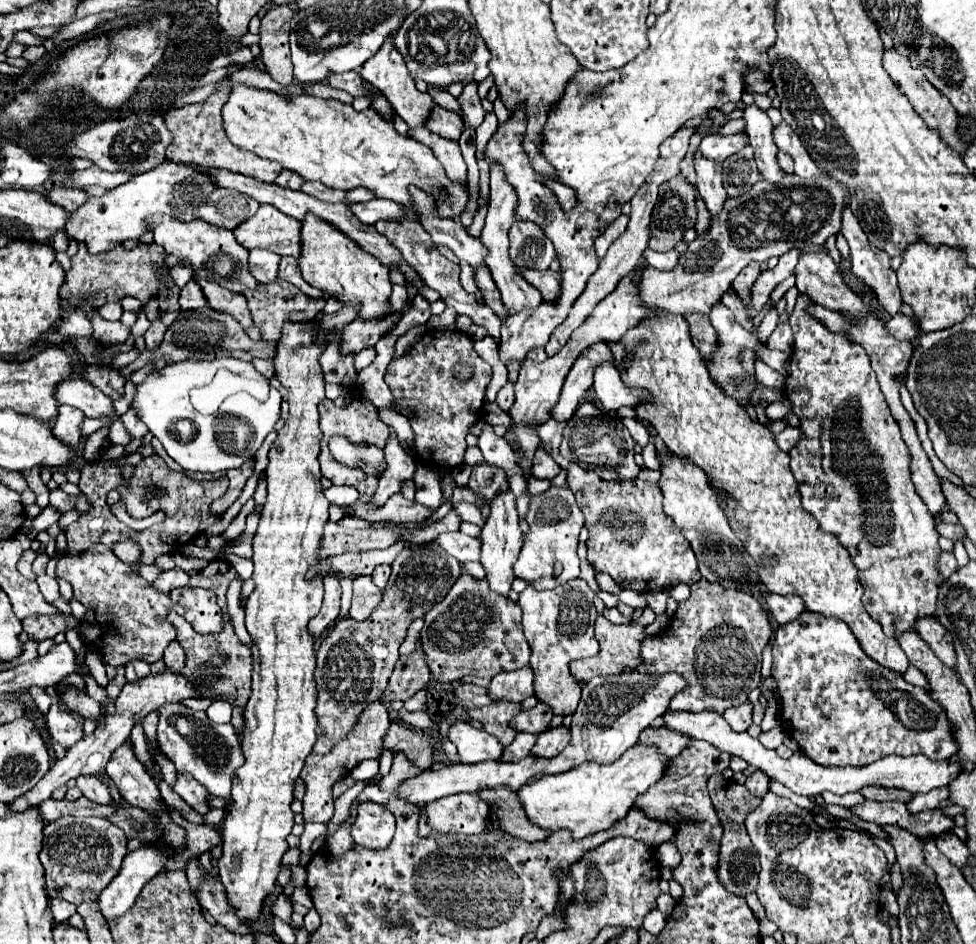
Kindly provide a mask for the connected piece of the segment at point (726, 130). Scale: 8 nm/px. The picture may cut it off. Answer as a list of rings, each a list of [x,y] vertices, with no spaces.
[[[740,118],[740,120],[730,120],[730,122],[726,122],[724,126],[718,128],[716,134],[728,136],[728,134],[738,134],[738,132],[742,132],[742,130],[744,130],[744,120]]]

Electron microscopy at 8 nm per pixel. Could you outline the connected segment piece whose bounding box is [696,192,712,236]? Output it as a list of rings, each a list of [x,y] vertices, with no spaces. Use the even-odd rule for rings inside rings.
[[[696,192],[696,208],[698,208],[698,222],[696,222],[696,234],[706,234],[706,230],[710,228],[710,218],[712,214],[706,210],[704,200],[700,198],[700,194]]]

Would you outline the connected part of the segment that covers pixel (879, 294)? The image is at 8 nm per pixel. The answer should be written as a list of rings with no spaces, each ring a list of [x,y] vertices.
[[[844,206],[844,210],[842,210],[842,230],[840,230],[840,234],[842,234],[842,236],[848,240],[848,244],[850,244],[852,272],[874,290],[878,302],[884,306],[886,312],[890,312],[892,316],[898,314],[898,312],[900,312],[900,302],[902,302],[902,298],[900,298],[900,290],[898,290],[898,284],[896,284],[896,272],[894,272],[892,266],[890,266],[890,256],[888,256],[886,252],[874,248],[874,246],[868,242],[866,234],[862,232],[858,220],[854,218],[854,214],[852,214],[852,210],[850,210],[848,206]]]

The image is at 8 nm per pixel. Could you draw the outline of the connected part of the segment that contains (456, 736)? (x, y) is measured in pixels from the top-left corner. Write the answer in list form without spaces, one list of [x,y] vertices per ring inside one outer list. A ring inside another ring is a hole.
[[[458,720],[448,738],[456,744],[462,764],[478,764],[486,760],[500,760],[504,746],[484,730],[472,728],[468,722]]]

